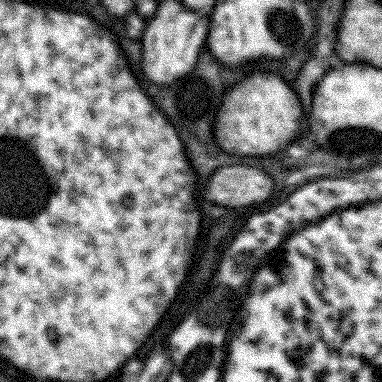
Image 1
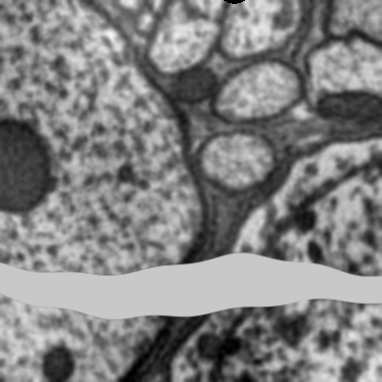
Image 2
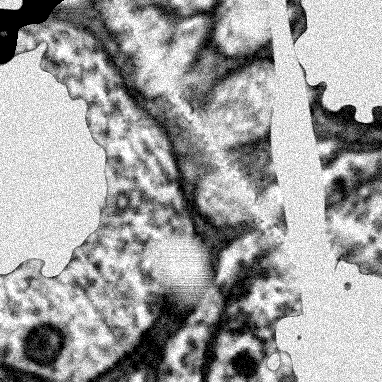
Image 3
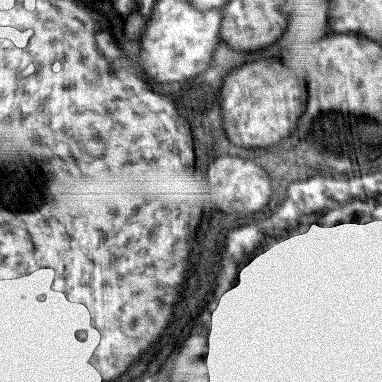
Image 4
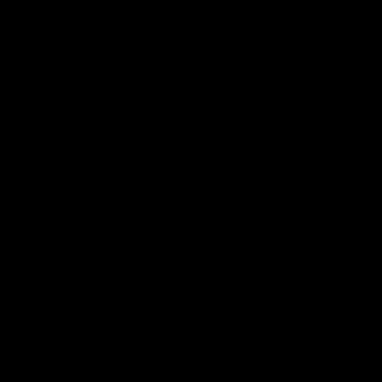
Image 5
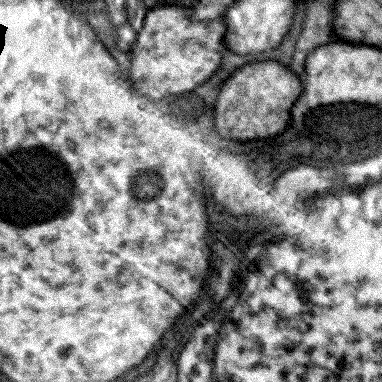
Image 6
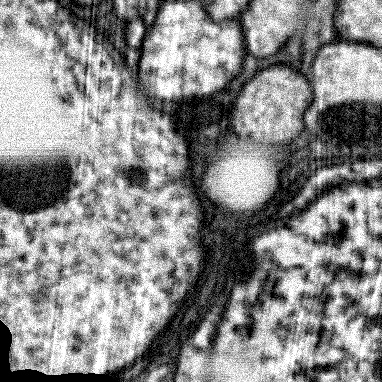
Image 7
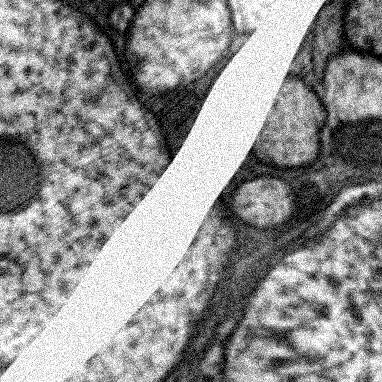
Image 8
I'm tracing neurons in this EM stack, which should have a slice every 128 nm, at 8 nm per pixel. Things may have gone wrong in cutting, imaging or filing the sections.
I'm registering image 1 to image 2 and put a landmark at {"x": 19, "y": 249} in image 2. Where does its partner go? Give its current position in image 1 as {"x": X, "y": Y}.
{"x": 29, "y": 259}

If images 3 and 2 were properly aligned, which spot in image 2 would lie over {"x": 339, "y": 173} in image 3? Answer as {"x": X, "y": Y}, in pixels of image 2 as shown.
{"x": 325, "y": 161}

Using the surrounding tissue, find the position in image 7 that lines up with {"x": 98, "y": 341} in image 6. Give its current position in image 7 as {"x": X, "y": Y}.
{"x": 88, "y": 340}

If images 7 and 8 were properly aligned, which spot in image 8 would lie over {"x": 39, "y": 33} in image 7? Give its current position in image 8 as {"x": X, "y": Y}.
{"x": 20, "y": 25}

